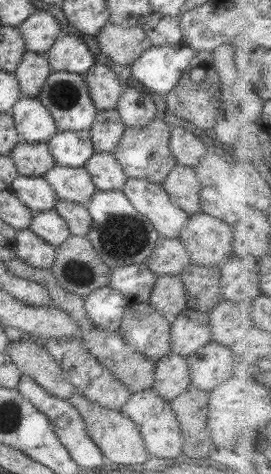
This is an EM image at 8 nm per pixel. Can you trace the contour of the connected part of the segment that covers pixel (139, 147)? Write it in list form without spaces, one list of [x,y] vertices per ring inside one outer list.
[[[159,116],[147,123],[146,126],[125,129],[113,151],[114,158],[123,168],[123,173],[129,178],[147,180],[152,184],[161,184],[176,164],[168,146],[172,131],[173,128],[165,125]]]

